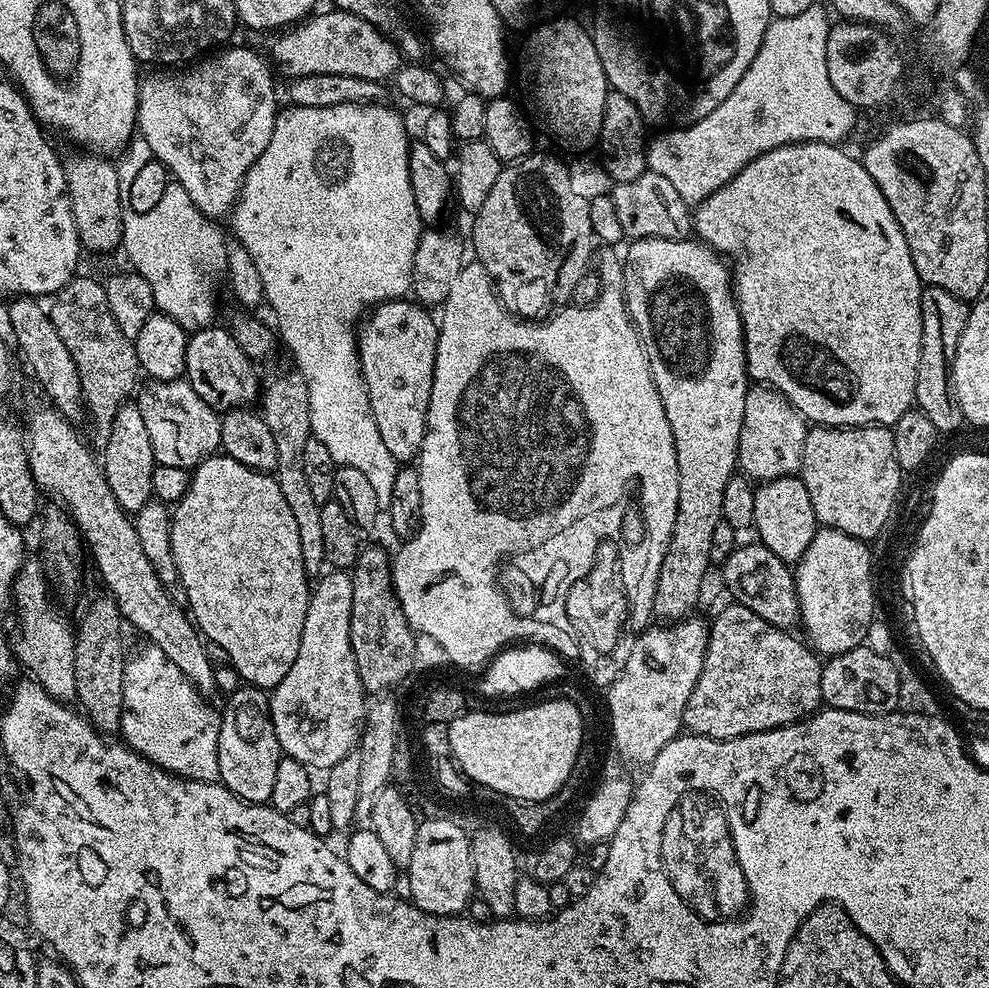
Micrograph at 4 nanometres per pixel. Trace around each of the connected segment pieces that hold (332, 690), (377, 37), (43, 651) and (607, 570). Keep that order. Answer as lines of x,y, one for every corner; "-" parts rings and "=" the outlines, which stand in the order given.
344,570
327,572
315,581
309,593
298,658
294,658
294,666
290,666
286,678
282,678
282,682
278,682
278,686
271,689
268,701
268,713
274,722
274,734
278,734
281,753
285,757
296,759
309,770
327,770
334,766
334,762
342,762
342,758
346,758
346,754
350,754
357,747
362,725
366,720
366,693
358,678
358,666
354,662
354,650
350,646
352,578
=
327,10
321,16
309,15
299,24
281,31
280,36
272,44
271,63
275,71
284,75
284,78
297,76
309,76
310,74
346,74
350,78
366,78
388,82
395,77
402,63
402,53
391,39
384,37
381,29
375,28
370,22
366,22
360,16
339,10
=
25,559
12,587
14,624
16,620
16,630
13,630
10,640
13,656
23,669
30,670
29,675
43,686
48,696
71,705
77,701
74,681
75,631
71,622
69,624
60,613
59,606
52,601
53,589
45,565
39,559
36,560
=
606,542
595,556
596,568
592,568
592,576
588,580
580,580
580,584
569,586
564,592
568,600
568,612
572,612
571,623
575,629
584,629
593,644
605,654
612,647
613,640
622,640
626,632
630,606
626,602
626,586
620,583
620,571
617,567
616,550

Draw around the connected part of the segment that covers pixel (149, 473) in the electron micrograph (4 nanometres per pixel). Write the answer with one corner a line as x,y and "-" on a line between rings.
129,402
116,411
112,433
102,445
102,452
104,477
110,486
110,494
118,498
118,506
122,506
122,510
129,514
142,510
142,506
146,506
146,502
153,499
152,487
157,462
154,449
150,447
150,434
146,431
146,422
142,422
139,403

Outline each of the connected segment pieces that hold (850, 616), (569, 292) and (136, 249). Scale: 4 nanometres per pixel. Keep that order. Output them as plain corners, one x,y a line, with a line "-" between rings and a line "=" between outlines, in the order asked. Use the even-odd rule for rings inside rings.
817,527
806,554
794,565
796,604
800,607
799,627
813,652
824,658
861,647
867,641
868,627
874,619
878,597
872,588
872,553
865,541
854,538
837,528
=
540,150
533,151
532,155
523,156
521,160
501,167
498,174
498,182
494,182
494,187
491,188
490,195
486,197
486,202
482,202
480,209
474,213
473,220
476,221
472,224
472,248
476,251
475,259
488,271
488,277
491,278
496,294
500,297
500,303
513,316
536,322
549,314
555,313
557,309
571,301
568,299
575,294
576,287
580,284
580,279
587,274
588,270
590,272
590,265
594,260
594,237
590,226
589,197
584,196
581,189
576,188
574,182
571,181
571,176
569,165
564,160
562,162
556,156
543,156
=
170,182
162,194
162,199
145,212
129,211
124,218
124,242
122,252
128,255
131,267
146,282
150,282
150,290
154,290
156,312
174,318
189,333
200,328
209,327
216,316
216,275
223,273
228,267
229,245
224,244
224,232
213,217
200,212
194,202
190,202
190,194
181,184

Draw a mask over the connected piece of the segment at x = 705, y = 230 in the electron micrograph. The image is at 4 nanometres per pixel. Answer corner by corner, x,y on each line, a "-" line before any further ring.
808,140
804,144
778,146
766,154
754,158
726,186
714,190
714,194
710,198
706,198
699,204
694,212
694,232
703,243
707,244
713,251
720,253
721,257
727,258
730,261
732,282
736,294
736,305
740,308
740,317
742,318
742,326
744,327
744,354
746,356
746,363
748,364
748,374
757,385
775,388
776,391
781,392
791,402
792,407
804,417
805,421
811,422
816,426
826,428
891,426
898,422
898,418
902,418
902,414
911,412
914,408
916,379
918,378
918,358
922,350
922,306
920,305
922,281
918,270
914,270
914,258
910,258
910,246
906,246
906,238
902,234
902,230
898,226
898,222
886,202
882,190
876,185
874,178
870,178
870,174
865,170
863,163
857,157
855,160
850,153
843,152
842,149
843,147
834,144
824,144
821,140

